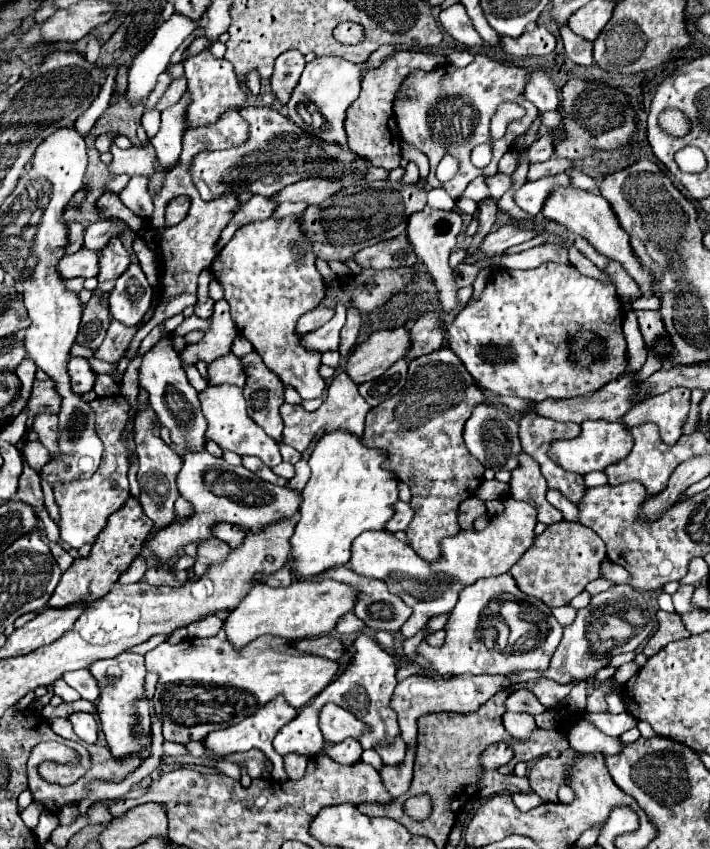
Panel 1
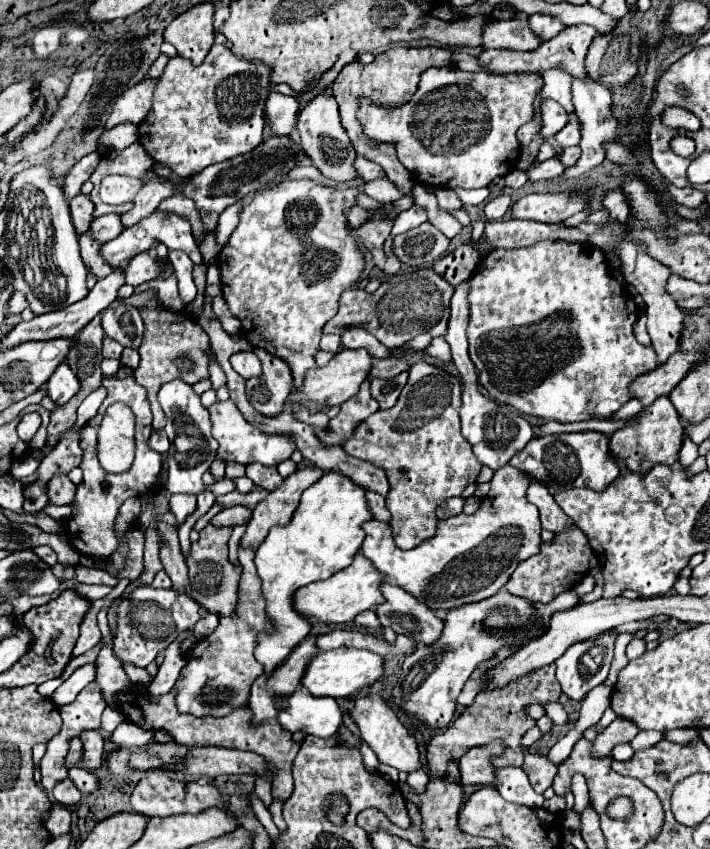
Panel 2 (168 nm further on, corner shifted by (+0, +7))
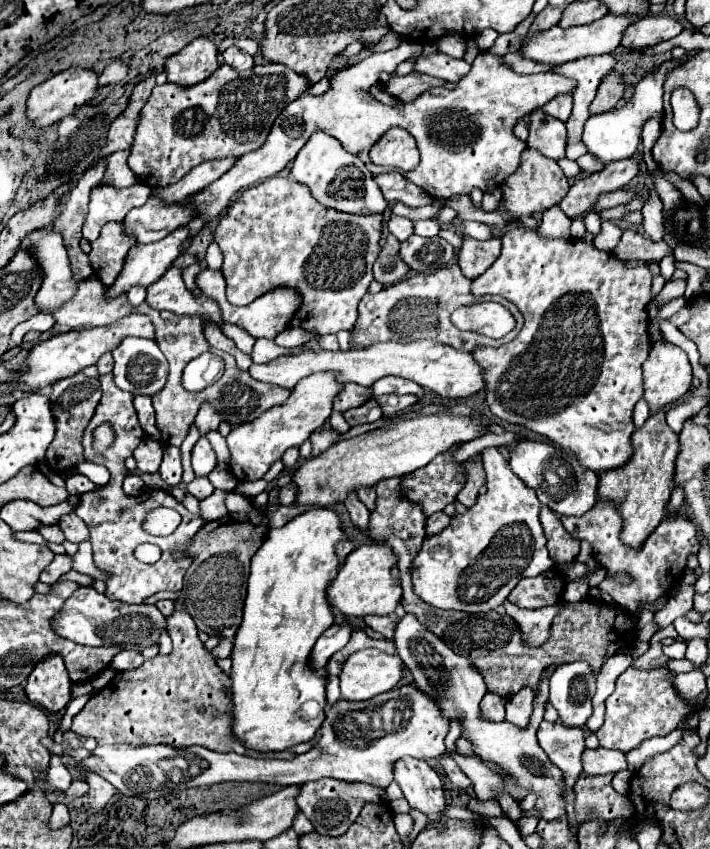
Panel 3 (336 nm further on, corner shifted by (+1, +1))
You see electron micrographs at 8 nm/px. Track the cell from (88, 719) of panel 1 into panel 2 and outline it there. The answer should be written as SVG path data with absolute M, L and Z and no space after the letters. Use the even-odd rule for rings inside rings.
M83 731L81 733L83 741L83 755L81 755L81 767L89 771L99 771L105 761L105 741L99 731Z

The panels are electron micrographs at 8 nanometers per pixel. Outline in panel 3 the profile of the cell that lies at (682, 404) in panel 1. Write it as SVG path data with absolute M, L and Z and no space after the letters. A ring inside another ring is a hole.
M656 413L644 423L644 427L636 429L632 437L632 457L628 463L599 473L598 497L620 503L620 513L624 517L622 541L626 541L626 545L638 547L648 533L658 527L658 521L662 521L674 485L678 451L678 435L668 427L664 413Z

